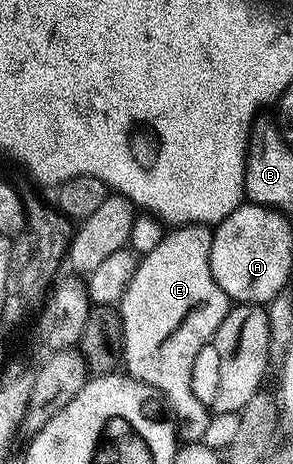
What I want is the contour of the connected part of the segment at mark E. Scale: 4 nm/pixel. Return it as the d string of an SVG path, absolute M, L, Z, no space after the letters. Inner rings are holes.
M178 225L167 230L166 235L152 249L152 253L141 256L138 268L124 293L120 304L122 316L122 359L125 370L134 379L152 385L163 400L182 418L180 439L183 444L201 440L204 429L208 429L211 412L192 393L192 365L200 349L220 329L220 321L232 306L232 301L216 285L210 268L210 250L212 249L213 230L206 225Z

